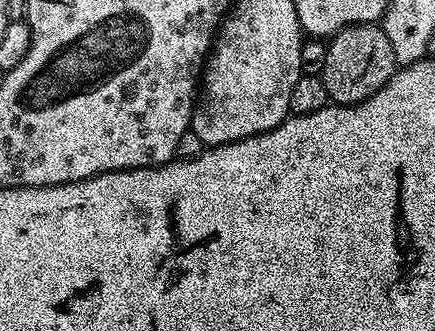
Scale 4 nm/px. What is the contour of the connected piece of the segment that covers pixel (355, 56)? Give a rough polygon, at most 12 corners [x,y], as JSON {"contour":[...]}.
{"contour":[[381,25],[329,36],[320,77],[331,104],[363,103],[398,66]]}

